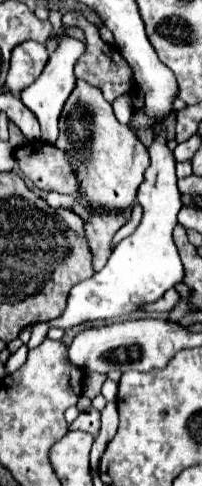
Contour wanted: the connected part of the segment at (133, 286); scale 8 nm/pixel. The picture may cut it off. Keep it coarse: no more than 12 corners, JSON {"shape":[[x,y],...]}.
{"shape":[[165,131],[137,189],[143,221],[107,265],[70,290],[71,329],[137,311],[181,283],[173,227],[183,207]]}

